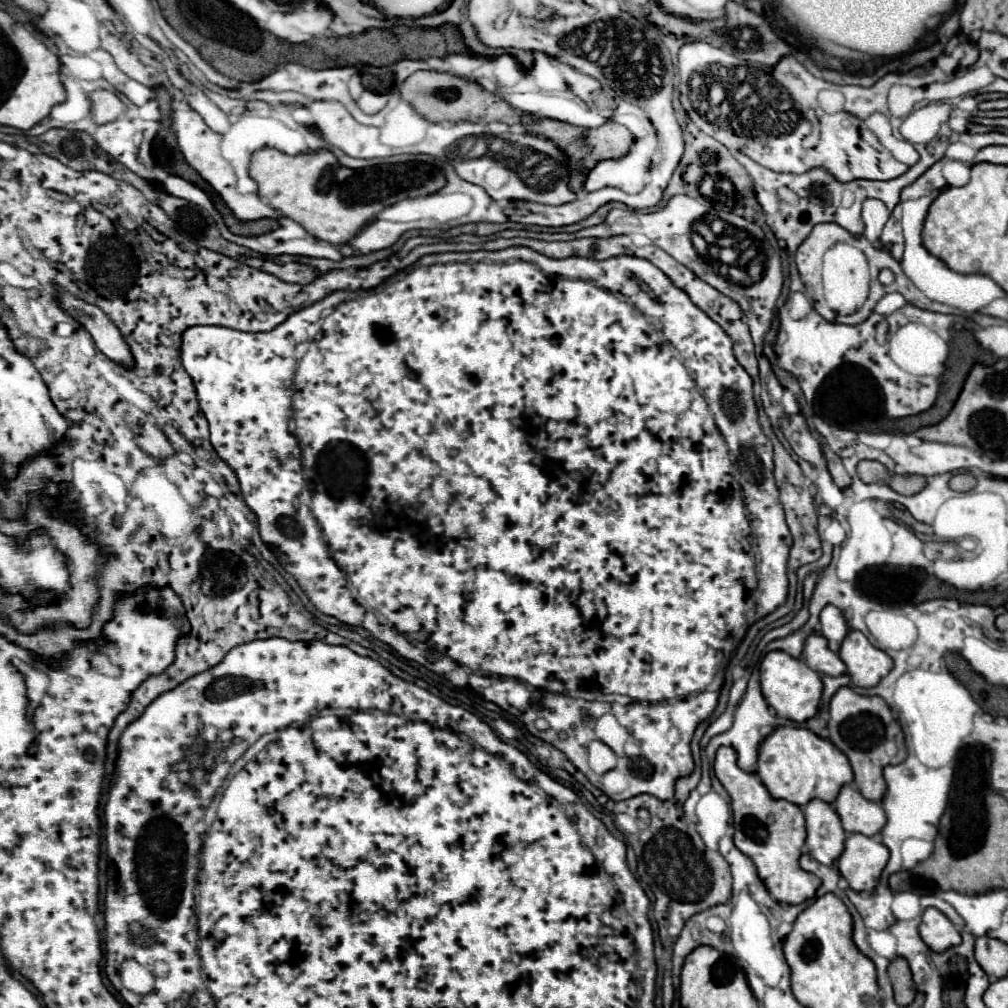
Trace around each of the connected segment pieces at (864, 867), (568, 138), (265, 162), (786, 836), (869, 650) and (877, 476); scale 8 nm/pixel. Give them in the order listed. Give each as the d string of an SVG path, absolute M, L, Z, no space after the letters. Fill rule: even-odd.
M851 833L845 839L845 851L837 861L837 867L853 891L869 893L875 889L887 861L889 853L882 843L881 834L868 837Z
M549 121L549 137L567 153L569 161L571 161L571 189L575 193L581 193L583 189L583 173L587 173L587 169L591 169L591 165L595 165L595 161L603 161L603 157L623 157L623 153L627 153L627 149L633 143L633 135L627 127L615 123L615 121L607 121L605 125L597 127L597 129L583 129L583 127L575 127L569 123L561 123Z
M265 147L253 153L249 175L259 185L259 195L265 197L265 201L279 209L279 221L281 218L289 218L298 223L315 239L333 243L333 245L345 245L349 243L377 213L381 213L385 207L403 201L403 199L415 199L425 197L431 193L437 193L445 187L447 179L439 167L413 167L413 165L431 165L431 163L419 163L419 161L407 161L407 163L387 163L379 167L367 167L367 169L347 169L339 165L337 157L327 149L317 149L313 153L299 153L299 155L287 155L277 149Z
M733 747L717 749L713 769L731 797L735 847L755 863L757 875L771 893L771 897L789 905L813 899L821 881L813 873L807 873L799 867L801 847L805 843L805 817L801 807L789 801L773 799L757 773L747 773L739 769L737 753Z
M853 629L847 633L839 657L847 665L849 677L857 687L875 687L893 669L893 659L885 651L873 647L861 631Z
M861 461L861 463L857 465L857 473L859 473L859 477L861 477L863 483L885 481L887 475L889 475L887 467L883 467L883 465L877 463L877 461Z

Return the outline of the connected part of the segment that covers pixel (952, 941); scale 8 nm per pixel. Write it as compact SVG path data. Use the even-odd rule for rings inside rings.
M933 907L925 909L919 925L919 933L923 943L935 953L943 953L949 947L955 947L961 943L961 935L955 929L955 925L939 909L933 909Z

